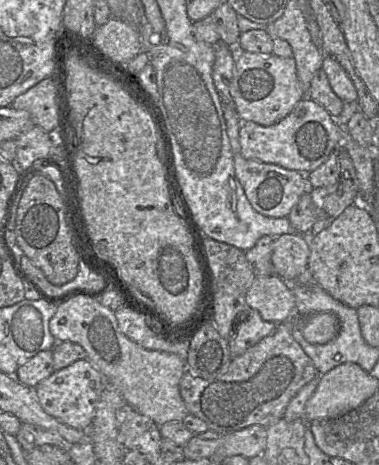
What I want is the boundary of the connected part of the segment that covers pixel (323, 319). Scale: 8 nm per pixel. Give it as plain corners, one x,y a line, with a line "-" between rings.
315,312
307,315
294,315
290,323
297,326
304,338
312,344
325,344
332,341
339,333
338,318
329,312

